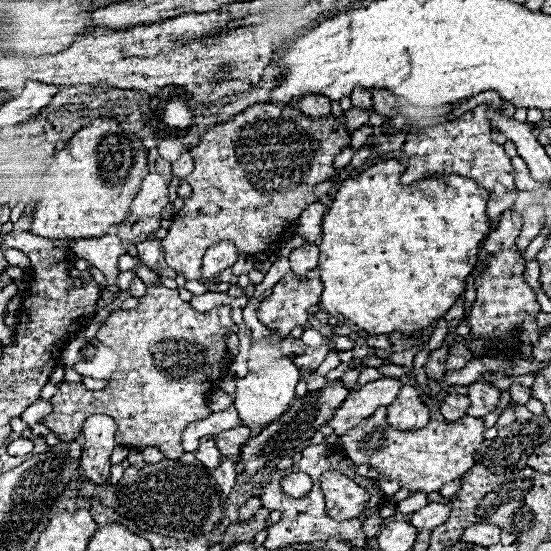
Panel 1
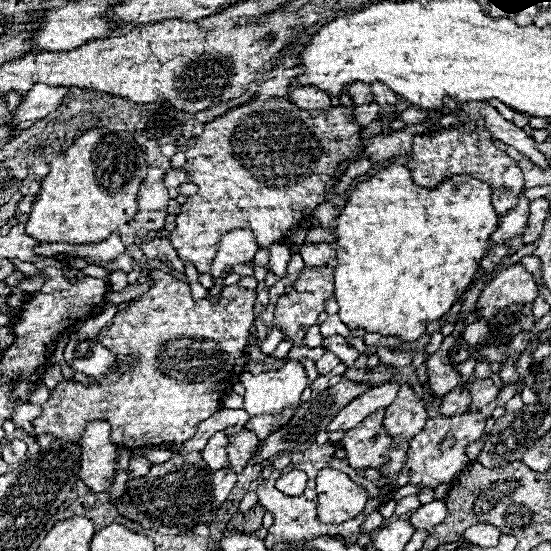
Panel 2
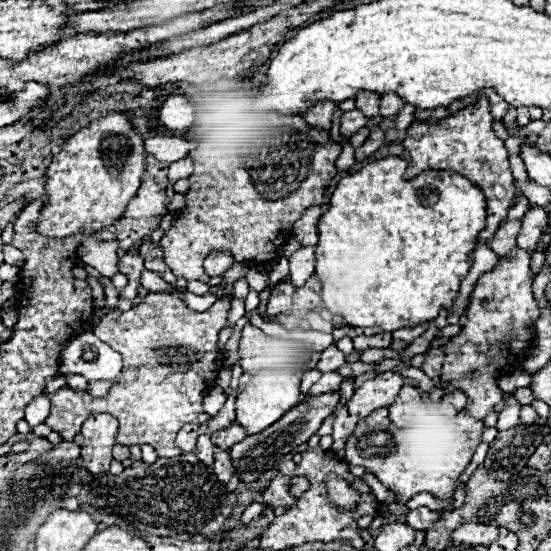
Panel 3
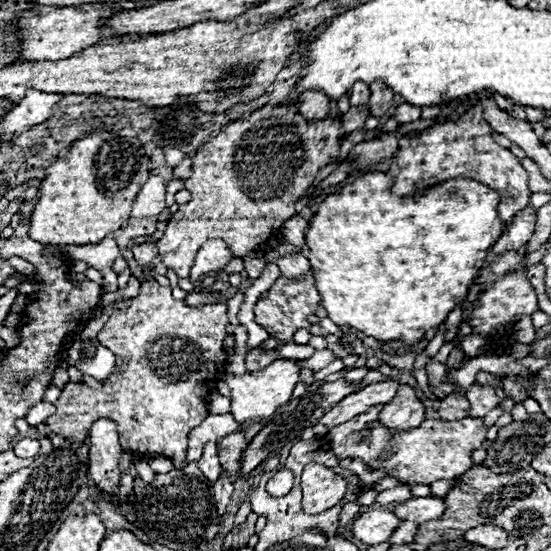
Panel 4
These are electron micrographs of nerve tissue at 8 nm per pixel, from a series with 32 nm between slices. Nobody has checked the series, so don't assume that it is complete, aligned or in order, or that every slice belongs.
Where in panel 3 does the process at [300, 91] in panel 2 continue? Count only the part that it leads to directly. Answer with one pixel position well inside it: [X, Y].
[321, 118]

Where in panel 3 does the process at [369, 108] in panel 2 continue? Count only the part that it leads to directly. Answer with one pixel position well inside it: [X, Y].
[353, 121]

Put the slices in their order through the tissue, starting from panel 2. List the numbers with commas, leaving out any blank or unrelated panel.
2, 4, 1, 3

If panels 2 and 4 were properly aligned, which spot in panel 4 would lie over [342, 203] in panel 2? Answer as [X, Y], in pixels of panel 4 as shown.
[311, 216]

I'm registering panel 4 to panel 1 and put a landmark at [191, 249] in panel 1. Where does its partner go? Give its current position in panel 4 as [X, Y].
[183, 249]

